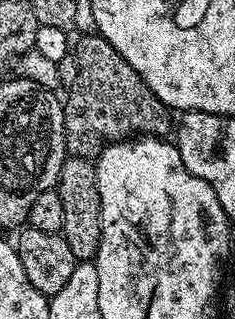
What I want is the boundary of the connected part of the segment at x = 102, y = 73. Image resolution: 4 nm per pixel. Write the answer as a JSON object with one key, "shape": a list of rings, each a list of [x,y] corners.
{"shape":[[[85,34],[75,44],[75,55],[79,62],[79,78],[64,97],[65,147],[70,156],[96,158],[108,144],[118,140],[170,135],[170,109],[139,78],[139,74],[100,34]]]}

